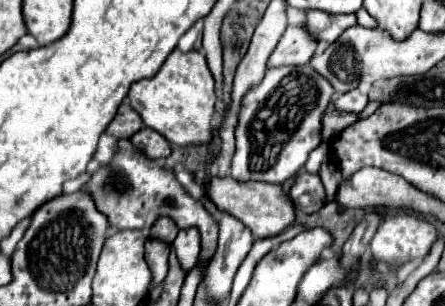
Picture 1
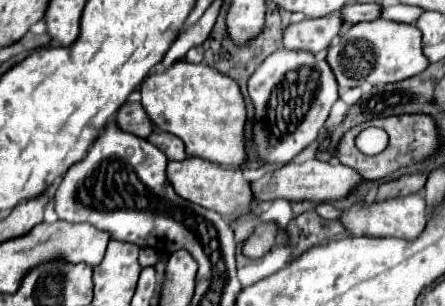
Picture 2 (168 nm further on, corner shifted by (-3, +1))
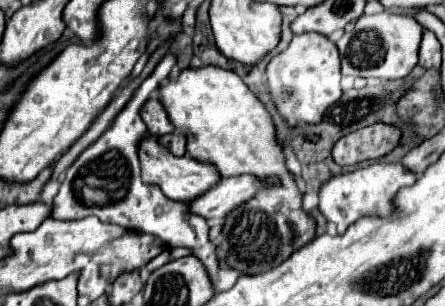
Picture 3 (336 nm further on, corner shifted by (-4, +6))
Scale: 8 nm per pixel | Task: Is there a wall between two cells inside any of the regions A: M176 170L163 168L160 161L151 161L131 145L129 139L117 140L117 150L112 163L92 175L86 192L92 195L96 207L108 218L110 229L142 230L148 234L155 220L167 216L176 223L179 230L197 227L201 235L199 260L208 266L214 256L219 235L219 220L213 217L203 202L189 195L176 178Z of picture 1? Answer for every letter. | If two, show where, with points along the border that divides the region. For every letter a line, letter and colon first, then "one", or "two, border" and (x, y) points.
A: one

